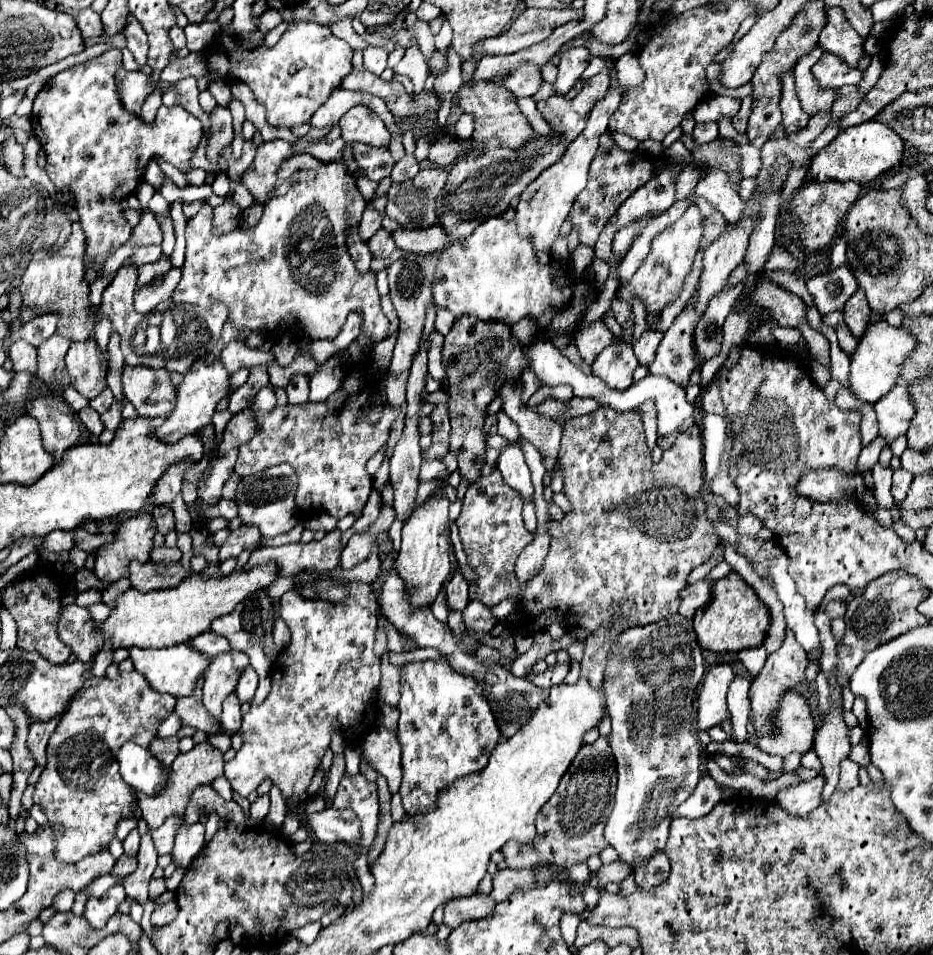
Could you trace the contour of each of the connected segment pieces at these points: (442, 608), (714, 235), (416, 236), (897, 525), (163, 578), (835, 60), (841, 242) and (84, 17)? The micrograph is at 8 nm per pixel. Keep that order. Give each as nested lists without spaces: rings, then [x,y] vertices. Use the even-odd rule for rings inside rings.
[[[440,592],[440,596],[436,598],[434,606],[432,606],[432,614],[440,620],[440,622],[446,622],[446,616],[448,616],[448,608],[446,608],[446,592]]]
[[[714,210],[708,218],[704,218],[702,220],[702,228],[704,228],[704,232],[702,232],[702,238],[700,238],[700,250],[706,250],[714,240],[718,240],[730,226],[728,226],[728,222],[724,220],[724,216],[718,212],[718,210]]]
[[[434,224],[424,230],[400,230],[394,234],[394,242],[398,248],[412,254],[434,254],[448,246],[450,236],[444,226]]]
[[[894,506],[890,512],[892,512],[893,528],[895,532],[905,543],[911,543],[916,537],[915,531],[906,526],[900,520],[900,512],[898,512],[898,506]]]
[[[132,562],[130,564],[130,582],[138,592],[150,592],[158,588],[174,588],[186,578],[186,570],[182,564],[170,564],[170,566],[156,566],[148,562],[146,566]]]
[[[824,52],[822,58],[814,64],[814,76],[822,86],[846,86],[846,84],[858,84],[862,80],[862,70],[854,70],[846,66],[846,62],[832,54]]]
[[[838,236],[838,238],[836,238],[834,248],[832,248],[832,256],[830,256],[830,262],[832,262],[830,268],[840,266],[840,264],[846,262],[846,244],[848,244],[848,240],[846,240],[844,236]]]
[[[92,8],[80,10],[76,14],[76,22],[78,22],[78,28],[84,38],[96,38],[96,36],[104,34],[104,24],[100,20],[100,14],[96,14]]]

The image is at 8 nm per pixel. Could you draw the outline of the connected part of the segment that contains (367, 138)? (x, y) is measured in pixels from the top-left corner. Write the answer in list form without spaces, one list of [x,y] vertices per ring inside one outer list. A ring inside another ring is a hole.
[[[364,106],[348,110],[338,124],[342,128],[342,138],[346,142],[362,142],[376,148],[390,144],[390,132],[386,130],[380,116]]]

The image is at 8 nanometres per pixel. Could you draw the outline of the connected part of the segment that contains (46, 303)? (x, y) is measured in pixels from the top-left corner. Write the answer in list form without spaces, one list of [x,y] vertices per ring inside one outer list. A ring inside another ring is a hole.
[[[80,222],[72,224],[72,234],[68,242],[58,248],[56,252],[38,252],[34,254],[30,266],[26,268],[22,276],[22,306],[24,308],[36,308],[42,314],[58,314],[58,326],[56,332],[62,336],[68,336],[72,342],[84,342],[92,336],[94,320],[96,320],[96,308],[90,306],[90,286],[86,282],[86,270],[84,270],[84,230]]]

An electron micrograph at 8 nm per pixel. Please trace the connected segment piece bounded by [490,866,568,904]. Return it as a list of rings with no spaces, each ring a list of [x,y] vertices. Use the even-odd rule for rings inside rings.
[[[542,868],[542,870],[498,870],[494,874],[494,880],[492,880],[492,892],[490,892],[490,898],[500,904],[502,900],[508,898],[510,892],[514,890],[530,890],[536,886],[542,886],[542,882],[546,882],[546,878],[550,878],[552,874],[556,874],[558,878],[562,878],[562,882],[568,882],[566,876],[556,868]]]

